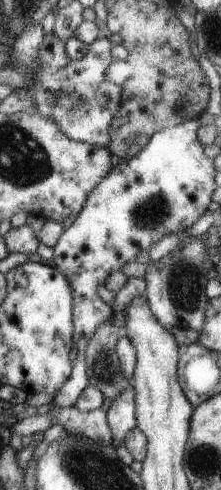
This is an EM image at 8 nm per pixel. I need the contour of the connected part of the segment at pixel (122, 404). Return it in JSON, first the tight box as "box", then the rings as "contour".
{"box":[106,387,136,447],"contour":[[[133,387],[122,389],[122,393],[111,401],[106,415],[106,425],[112,433],[110,444],[120,447],[124,443],[126,433],[135,427],[136,423],[136,393]]]}

